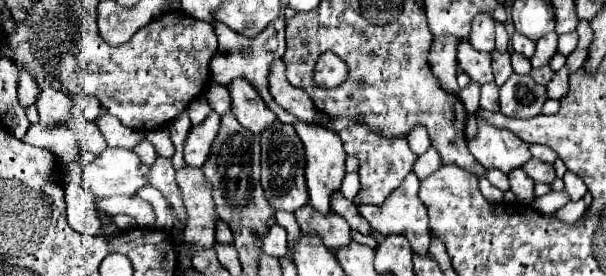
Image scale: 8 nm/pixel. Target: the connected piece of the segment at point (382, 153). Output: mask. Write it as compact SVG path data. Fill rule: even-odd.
M359 124L340 131L344 151L348 155L354 155L360 161L360 193L358 199L360 203L370 203L370 205L382 205L386 197L404 181L404 177L412 171L414 161L418 159L416 153L412 153L406 137L386 138L380 137L378 133L371 131L365 125Z

